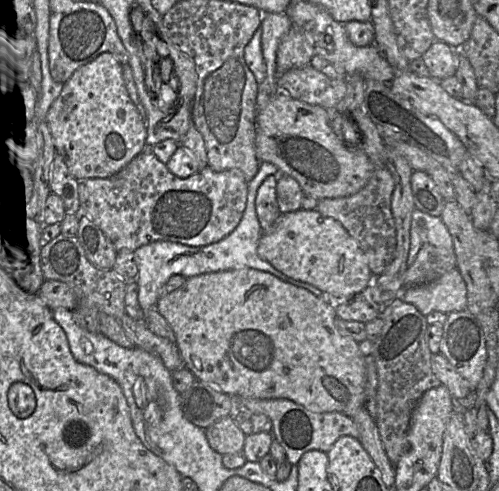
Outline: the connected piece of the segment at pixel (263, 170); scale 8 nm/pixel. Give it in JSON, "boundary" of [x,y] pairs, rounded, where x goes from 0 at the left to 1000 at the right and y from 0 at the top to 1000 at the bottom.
{"boundary":[[[523,330],[519,338],[519,346],[511,360],[497,371],[497,395],[495,395],[495,411],[493,424],[489,428],[487,440],[475,458],[475,462],[453,483],[443,487],[437,493],[423,495],[411,501],[379,501],[363,495],[343,493],[343,491],[313,491],[299,495],[295,499],[287,499],[269,511],[271,530],[277,546],[277,562],[273,566],[273,574],[277,580],[277,615],[291,637],[291,656],[293,656],[293,640],[299,631],[313,625],[313,617],[321,605],[321,589],[329,582],[329,578],[337,572],[337,568],[347,560],[365,560],[371,566],[381,566],[387,562],[403,560],[409,556],[425,556],[437,552],[455,552],[467,548],[487,548],[487,546],[509,546],[529,554],[543,556],[545,560],[557,564],[569,574],[581,576],[601,587],[609,587],[629,599],[635,605],[647,605],[647,595],[633,585],[599,572],[587,566],[581,566],[567,558],[565,554],[551,548],[541,536],[521,525],[515,513],[515,505],[519,499],[519,489],[527,477],[527,468],[523,466],[521,452],[515,442],[513,424],[511,424],[511,405],[515,399],[515,389],[525,375],[525,371],[541,356],[551,356],[555,352],[557,342],[541,332],[541,330]]]}

